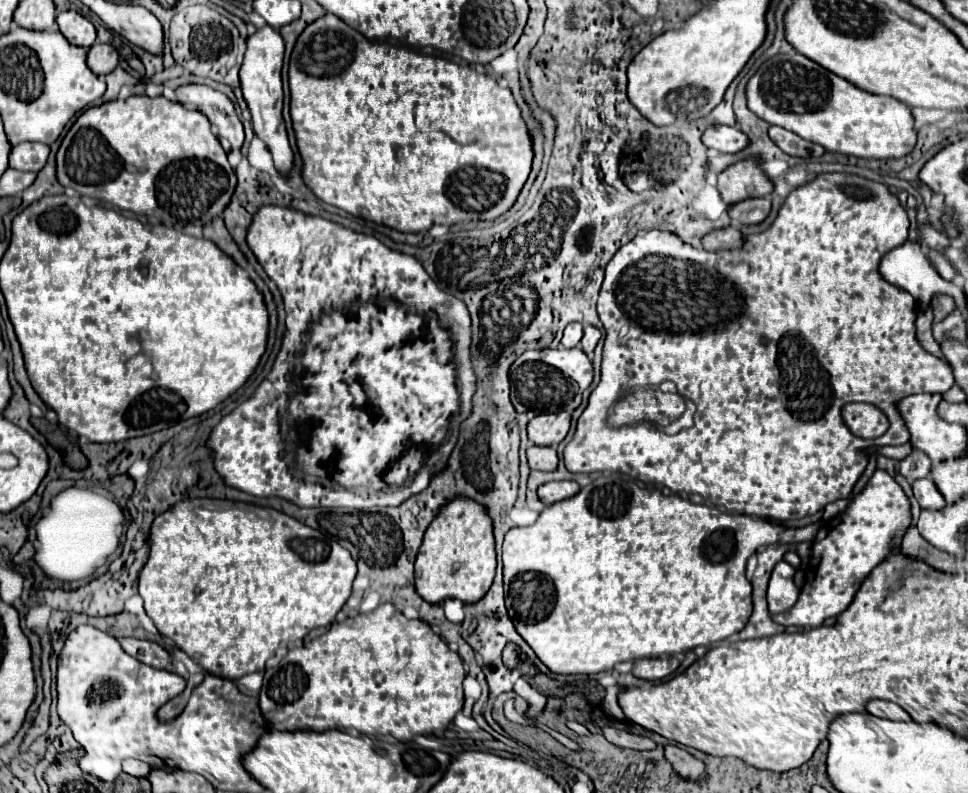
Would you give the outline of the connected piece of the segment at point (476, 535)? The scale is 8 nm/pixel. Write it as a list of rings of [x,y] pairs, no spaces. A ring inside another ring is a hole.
[[[456,498],[438,512],[424,534],[416,556],[416,592],[430,604],[456,598],[474,604],[486,596],[496,576],[496,552],[492,520],[486,510],[470,498]]]

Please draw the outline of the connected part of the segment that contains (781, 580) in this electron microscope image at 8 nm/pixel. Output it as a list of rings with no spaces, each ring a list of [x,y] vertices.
[[[778,562],[776,568],[772,570],[772,578],[768,584],[768,610],[772,614],[780,614],[790,610],[800,594],[800,588],[794,584],[794,574],[796,570],[786,562]]]

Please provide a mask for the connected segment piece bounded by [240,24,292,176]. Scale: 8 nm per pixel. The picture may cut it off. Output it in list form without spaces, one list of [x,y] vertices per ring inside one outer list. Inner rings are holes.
[[[264,24],[254,34],[250,34],[246,40],[244,62],[240,68],[240,82],[242,82],[242,92],[244,92],[244,98],[252,114],[254,132],[258,138],[262,138],[268,144],[268,150],[274,156],[276,170],[282,176],[286,176],[292,168],[292,150],[290,150],[288,134],[286,134],[284,120],[282,120],[282,78],[280,78],[282,56],[284,56],[282,36],[278,34],[278,30]]]

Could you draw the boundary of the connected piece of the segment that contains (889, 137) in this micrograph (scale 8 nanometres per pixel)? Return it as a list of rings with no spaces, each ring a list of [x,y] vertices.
[[[798,52],[768,58],[746,84],[748,108],[768,124],[796,132],[830,152],[858,158],[902,158],[916,144],[914,118],[906,104],[860,90]]]

